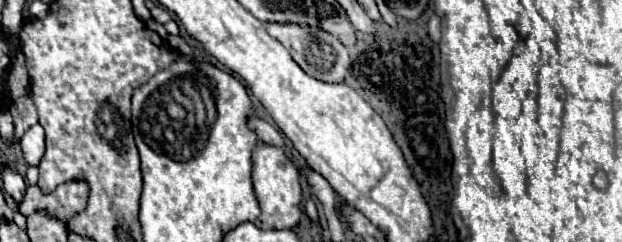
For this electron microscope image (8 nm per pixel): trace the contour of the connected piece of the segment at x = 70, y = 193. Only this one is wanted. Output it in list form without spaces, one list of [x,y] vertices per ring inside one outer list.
[[[69,182],[57,186],[53,194],[43,194],[39,186],[27,186],[25,198],[19,202],[19,212],[29,216],[35,210],[47,210],[49,214],[67,222],[75,212],[81,212],[87,204],[89,186],[85,182]]]

